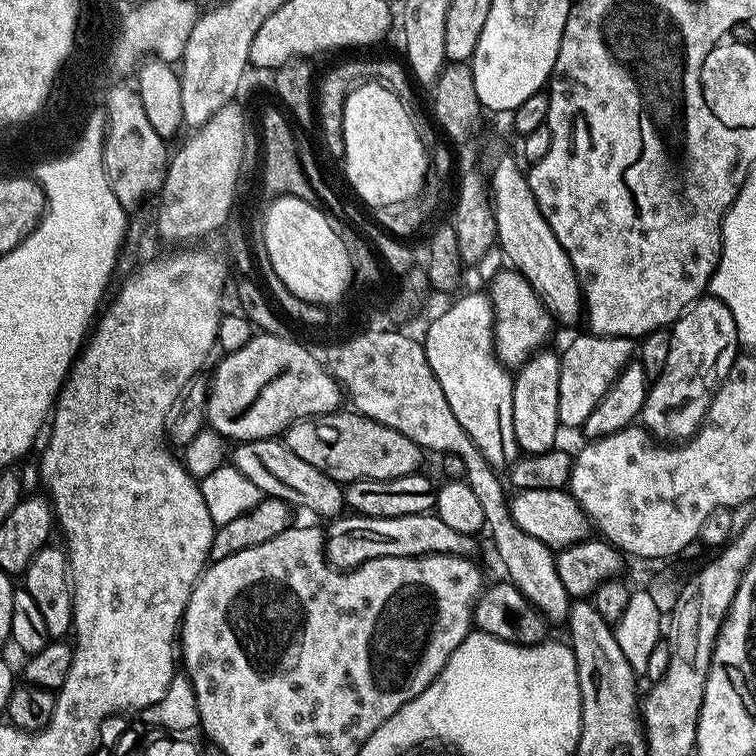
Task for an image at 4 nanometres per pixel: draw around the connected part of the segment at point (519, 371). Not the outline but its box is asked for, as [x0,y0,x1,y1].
[514,350,562,454]

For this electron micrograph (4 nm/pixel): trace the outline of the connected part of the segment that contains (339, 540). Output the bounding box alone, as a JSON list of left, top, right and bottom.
[324,512,478,570]

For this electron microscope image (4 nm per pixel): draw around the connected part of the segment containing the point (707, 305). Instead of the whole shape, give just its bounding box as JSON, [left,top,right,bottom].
[639,294,737,442]

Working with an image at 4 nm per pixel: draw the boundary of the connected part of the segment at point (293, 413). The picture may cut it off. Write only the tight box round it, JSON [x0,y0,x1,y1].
[206,334,341,441]

